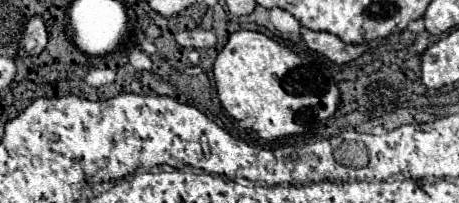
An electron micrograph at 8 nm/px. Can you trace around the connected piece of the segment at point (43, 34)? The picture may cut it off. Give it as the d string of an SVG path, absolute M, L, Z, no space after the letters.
M33 16L27 24L27 30L23 34L23 40L19 44L29 54L29 56L37 56L43 52L45 44L47 44L47 30L45 30L45 22L41 20L41 16Z

